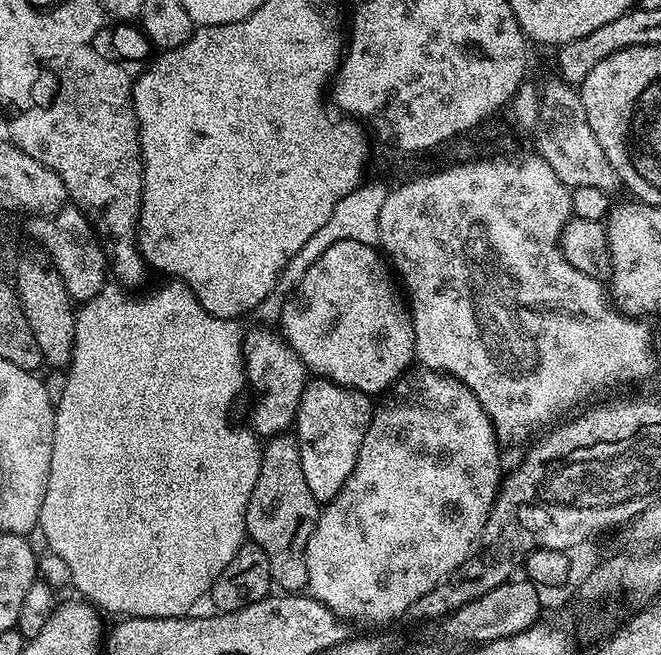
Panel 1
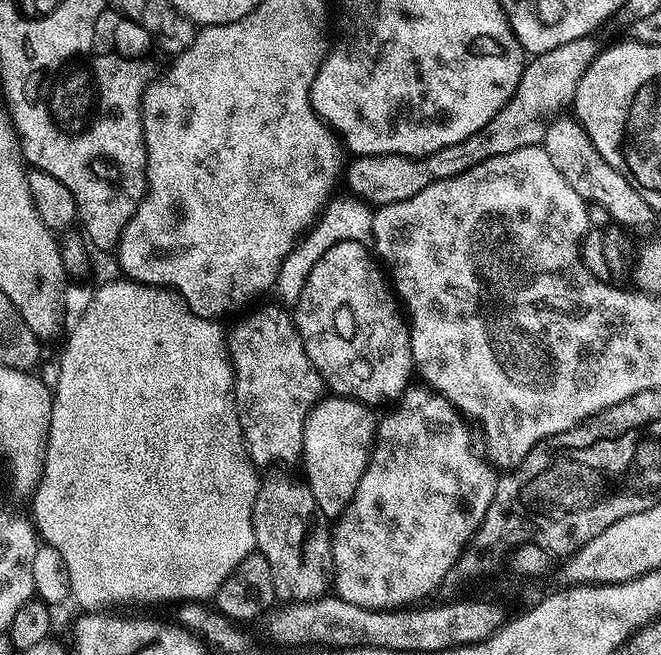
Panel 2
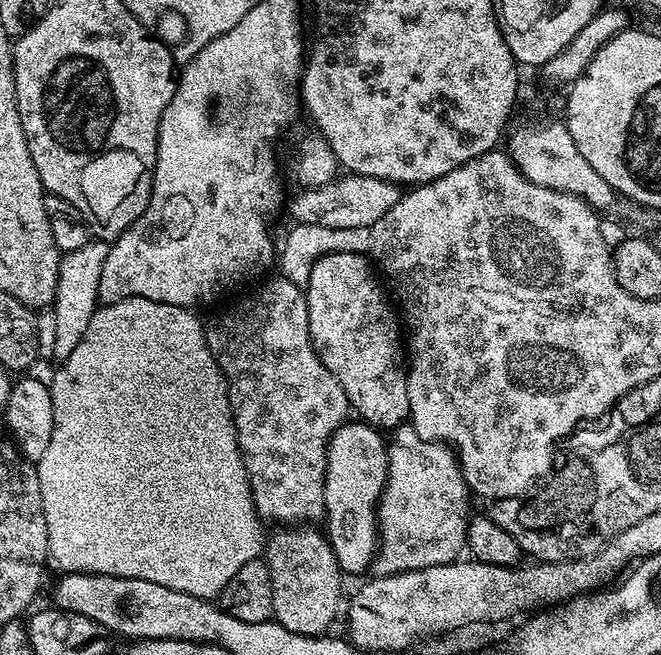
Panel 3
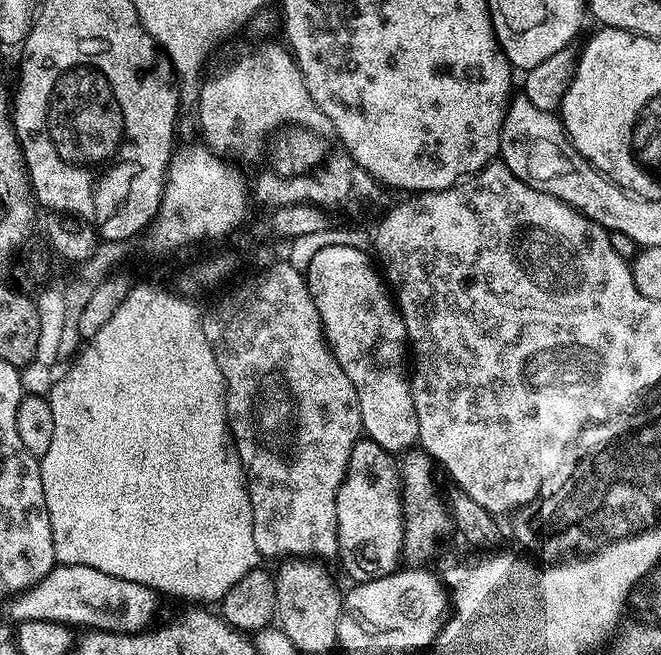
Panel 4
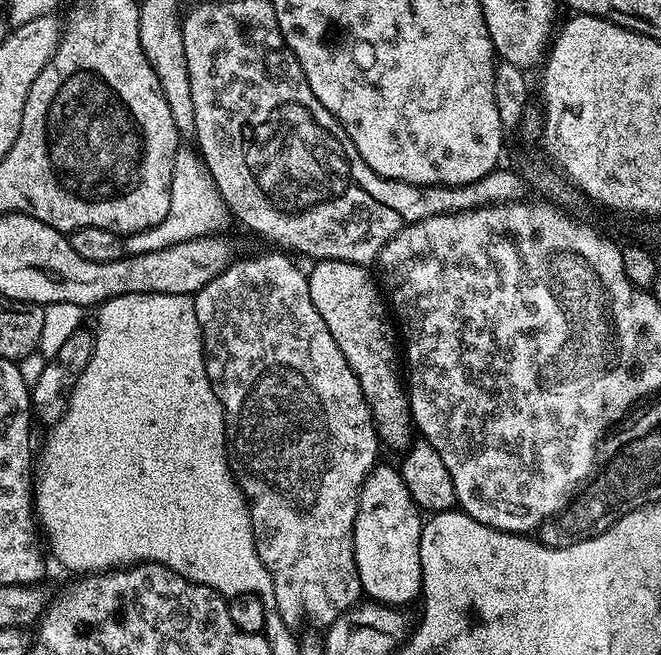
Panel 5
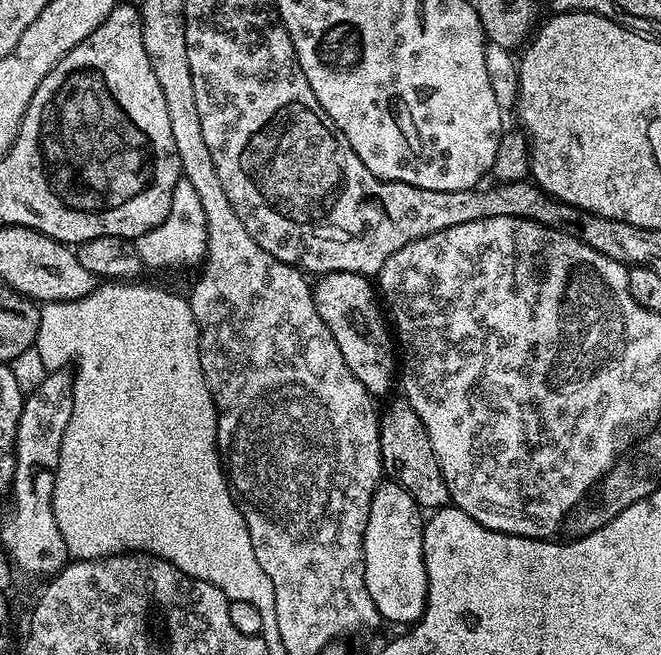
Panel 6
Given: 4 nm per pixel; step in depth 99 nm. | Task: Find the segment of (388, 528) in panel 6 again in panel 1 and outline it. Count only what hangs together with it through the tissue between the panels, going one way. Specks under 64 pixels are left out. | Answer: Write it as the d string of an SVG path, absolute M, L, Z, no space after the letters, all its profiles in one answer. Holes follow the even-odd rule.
M312 378L305 384L296 411L294 435L300 445L302 474L306 474L306 486L310 486L310 494L314 494L317 502L333 500L342 490L346 478L350 478L354 462L358 462L362 438L366 438L366 430L372 421L372 400L369 393L344 388L332 380Z

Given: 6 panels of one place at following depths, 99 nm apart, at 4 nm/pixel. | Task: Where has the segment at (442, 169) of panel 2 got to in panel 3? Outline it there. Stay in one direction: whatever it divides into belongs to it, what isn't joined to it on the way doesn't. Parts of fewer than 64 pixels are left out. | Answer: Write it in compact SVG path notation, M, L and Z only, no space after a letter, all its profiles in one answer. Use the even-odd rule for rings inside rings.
M357 172L337 175L329 184L321 188L305 187L296 197L289 199L286 212L293 216L297 224L310 223L315 226L334 227L338 230L350 227L364 227L371 229L386 210L391 210L394 202L398 202L402 195L401 185L386 178L363 176Z

